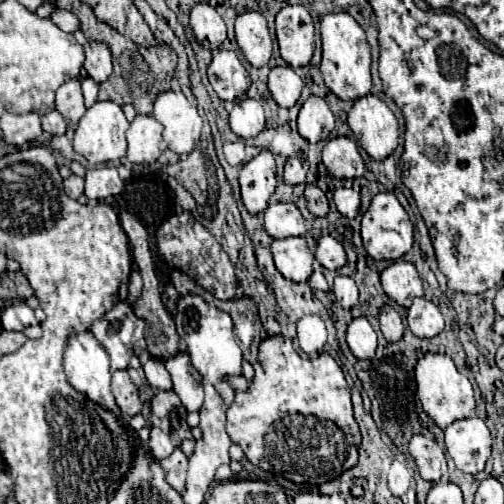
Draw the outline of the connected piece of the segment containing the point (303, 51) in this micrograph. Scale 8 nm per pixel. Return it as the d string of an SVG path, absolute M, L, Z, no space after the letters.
M283 6L275 18L275 32L281 44L281 58L289 66L309 64L315 48L315 24L303 6Z

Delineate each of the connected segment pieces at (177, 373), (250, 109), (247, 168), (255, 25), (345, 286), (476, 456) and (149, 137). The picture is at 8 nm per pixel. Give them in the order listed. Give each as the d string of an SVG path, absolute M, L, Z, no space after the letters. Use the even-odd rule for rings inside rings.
M181 350L177 356L167 360L165 366L173 378L173 390L181 398L183 406L189 412L199 410L203 406L203 384L193 376L191 358L187 356L187 352Z
M243 98L231 110L231 114L229 114L229 126L231 126L231 130L237 136L241 136L245 140L255 138L265 128L263 106L257 100L253 100L253 98Z
M261 150L251 162L247 162L241 170L239 184L241 198L249 214L263 212L277 186L273 154L269 150Z
M241 12L235 20L235 36L245 60L251 66L261 68L269 62L273 42L267 20L261 12Z
M337 276L335 278L333 294L343 308L353 308L357 304L357 286L349 276Z
M463 418L445 430L445 446L459 470L477 474L491 456L491 432L481 418Z
M137 114L127 130L127 160L133 164L153 164L161 156L163 126L153 116Z

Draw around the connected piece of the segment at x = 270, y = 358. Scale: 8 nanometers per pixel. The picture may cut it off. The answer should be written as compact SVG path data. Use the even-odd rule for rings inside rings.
M269 336L259 344L259 358L253 364L255 376L247 392L237 390L235 400L227 410L227 432L239 444L251 464L281 474L295 484L323 484L337 478L341 472L357 464L359 426L353 420L351 388L341 366L327 352L319 356L299 356L287 336Z

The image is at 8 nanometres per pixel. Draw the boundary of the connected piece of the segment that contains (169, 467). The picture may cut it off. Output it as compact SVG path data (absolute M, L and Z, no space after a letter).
M175 448L175 452L167 458L163 458L161 468L165 470L165 478L179 494L185 490L185 476L187 476L187 456L181 452L181 448Z

